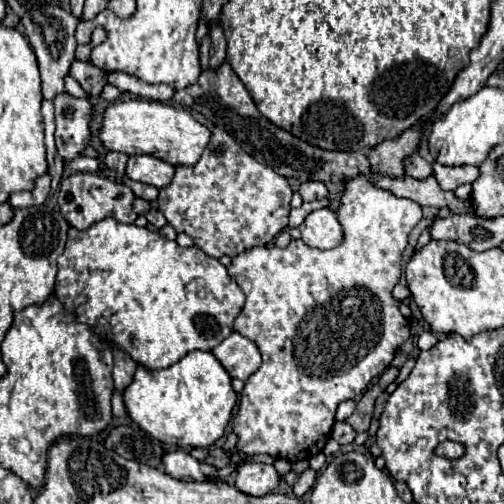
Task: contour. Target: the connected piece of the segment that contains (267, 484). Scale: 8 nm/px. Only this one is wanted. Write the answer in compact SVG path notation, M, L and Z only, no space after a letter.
M246 462L238 468L234 486L248 496L264 496L278 486L278 472L270 464L252 464Z

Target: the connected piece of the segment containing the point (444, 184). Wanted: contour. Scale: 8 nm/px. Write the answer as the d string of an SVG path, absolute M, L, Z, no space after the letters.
M434 162L432 168L442 190L456 190L464 182L474 182L480 174L478 166L440 166L440 162Z

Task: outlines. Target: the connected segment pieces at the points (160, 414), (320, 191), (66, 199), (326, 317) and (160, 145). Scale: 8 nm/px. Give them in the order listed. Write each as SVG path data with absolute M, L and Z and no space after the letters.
M194 350L164 370L148 370L138 366L132 384L124 390L124 406L128 416L144 432L164 444L208 448L224 434L224 428L232 416L236 392L230 382L232 378L212 352Z
M304 182L300 186L300 196L304 202L314 202L314 200L322 200L328 196L328 190L322 182Z
M76 172L62 182L60 192L58 192L58 204L60 204L62 216L68 220L70 226L78 230L88 230L88 226L104 218L116 218L118 222L134 222L138 216L132 210L134 198L136 196L128 186L116 180L104 178L98 172Z
M352 178L352 182L344 182L336 216L342 224L344 240L332 250L316 250L302 244L302 240L292 240L286 248L256 246L234 256L228 268L230 278L236 280L246 296L234 330L252 338L264 360L244 382L238 414L232 420L232 430L238 436L236 450L242 454L268 454L298 462L322 452L330 438L338 404L364 394L372 378L390 366L396 348L410 338L408 320L400 314L400 302L392 296L392 288L400 280L402 250L408 234L422 220L422 208L412 200L396 198L388 190L372 186L368 178Z
M152 100L114 102L104 110L104 120L100 126L100 144L104 150L124 152L128 156L152 154L172 166L196 164L208 140L210 140L208 128L196 122L188 110Z

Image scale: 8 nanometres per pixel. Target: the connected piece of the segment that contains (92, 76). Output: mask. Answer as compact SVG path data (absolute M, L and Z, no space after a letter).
M74 60L70 68L70 76L84 88L88 96L100 96L102 86L106 84L106 72L96 68L92 62Z

